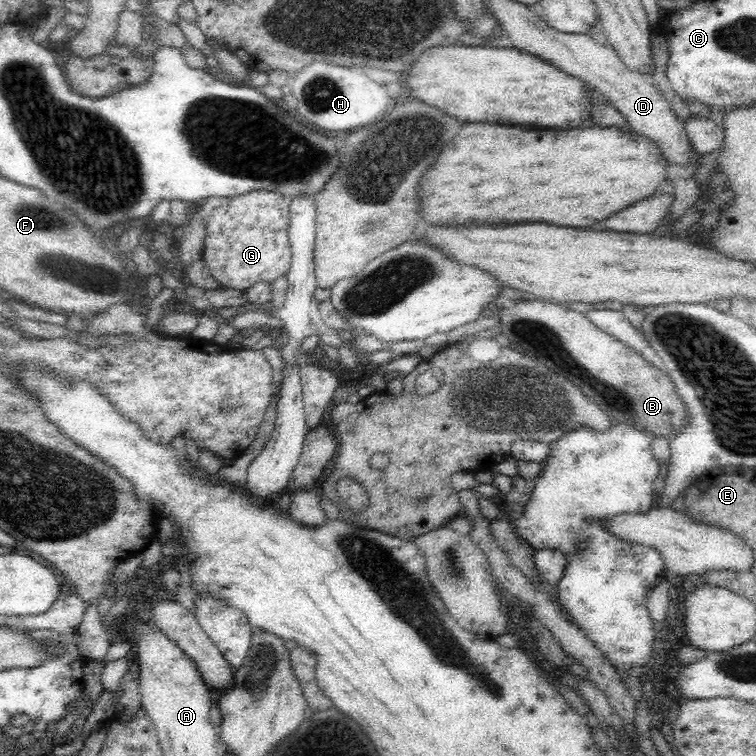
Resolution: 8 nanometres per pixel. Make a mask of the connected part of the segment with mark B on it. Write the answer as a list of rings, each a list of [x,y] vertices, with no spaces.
[[[530,297],[529,299],[514,302],[510,308],[498,309],[500,318],[500,332],[512,344],[522,346],[520,352],[536,358],[538,362],[546,364],[552,372],[568,378],[572,384],[580,386],[580,390],[590,396],[604,412],[611,418],[611,424],[626,423],[654,436],[676,436],[687,425],[687,412],[684,401],[680,399],[675,384],[669,375],[662,369],[650,364],[634,349],[626,346],[622,341],[609,336],[599,330],[583,312],[566,310],[560,304],[552,304],[544,299]]]

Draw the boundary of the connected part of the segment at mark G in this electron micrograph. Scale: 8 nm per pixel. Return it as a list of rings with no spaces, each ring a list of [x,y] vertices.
[[[252,190],[234,198],[210,197],[204,199],[197,209],[205,220],[202,260],[210,269],[214,281],[220,282],[224,289],[244,290],[246,293],[256,282],[274,283],[288,275],[293,260],[287,233],[290,205],[281,194],[269,190]]]

